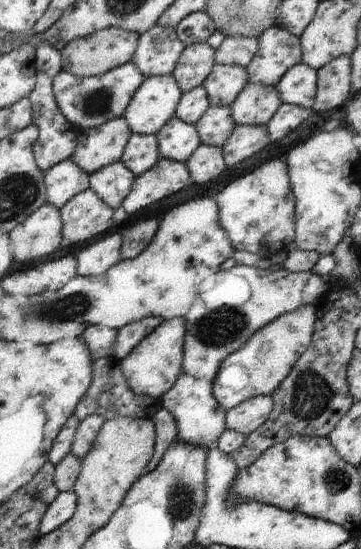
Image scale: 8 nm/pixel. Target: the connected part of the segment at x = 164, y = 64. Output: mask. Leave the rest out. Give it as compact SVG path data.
M156 25L140 34L132 62L146 78L172 75L185 46L174 28Z

